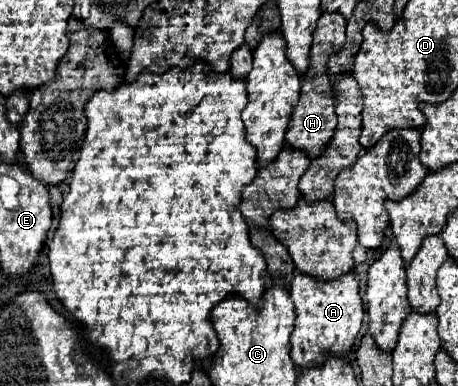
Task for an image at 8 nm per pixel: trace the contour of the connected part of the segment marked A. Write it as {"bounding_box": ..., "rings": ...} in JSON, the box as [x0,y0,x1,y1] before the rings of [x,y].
{"bounding_box":[290,272,364,370],"rings":[[[348,272],[334,282],[318,282],[304,274],[296,274],[290,286],[290,298],[296,312],[296,324],[290,338],[290,358],[300,370],[324,364],[328,356],[344,356],[354,346],[364,322],[364,306],[354,272]]]}

